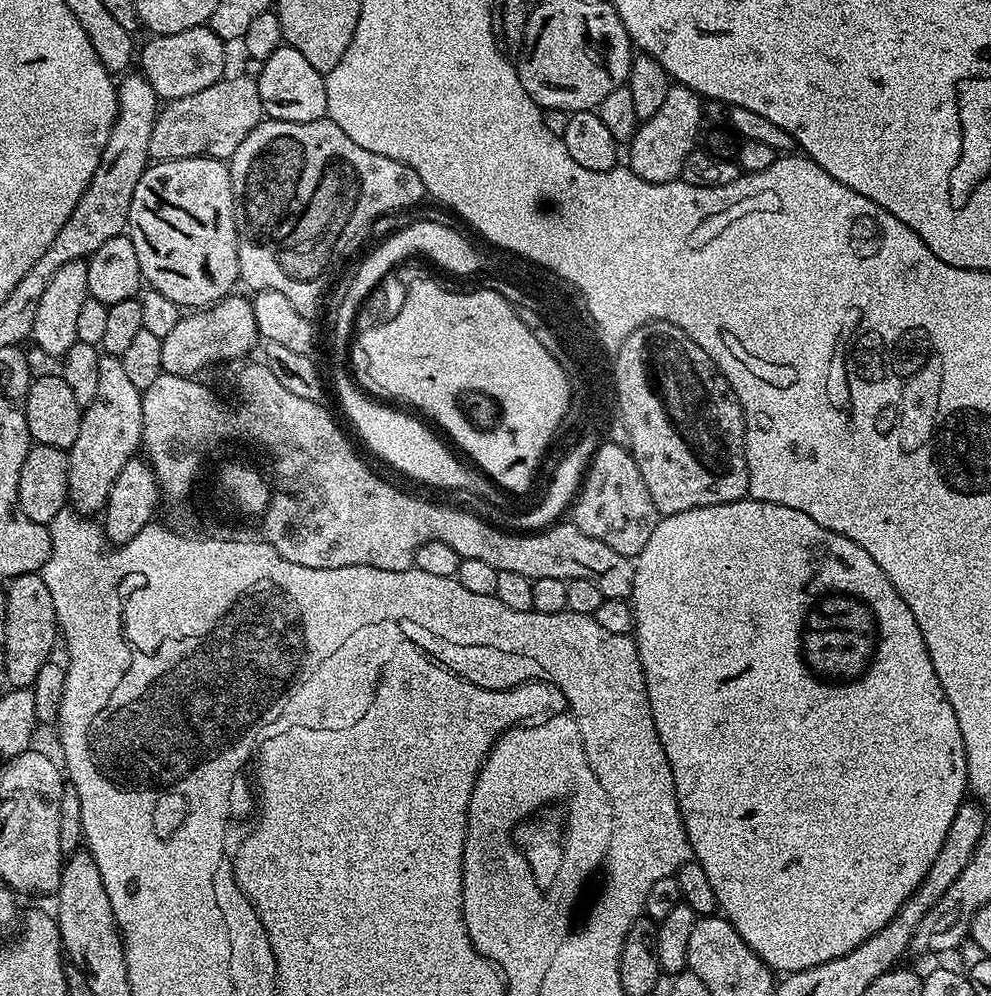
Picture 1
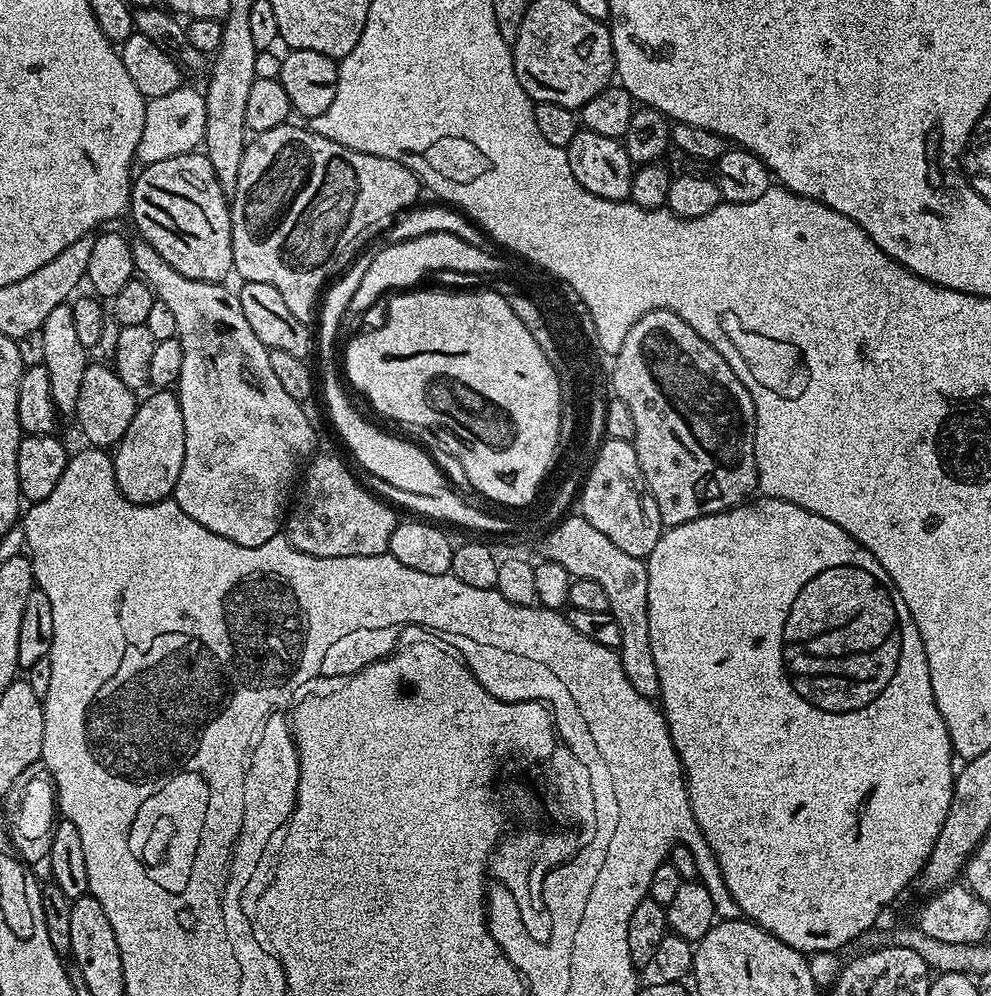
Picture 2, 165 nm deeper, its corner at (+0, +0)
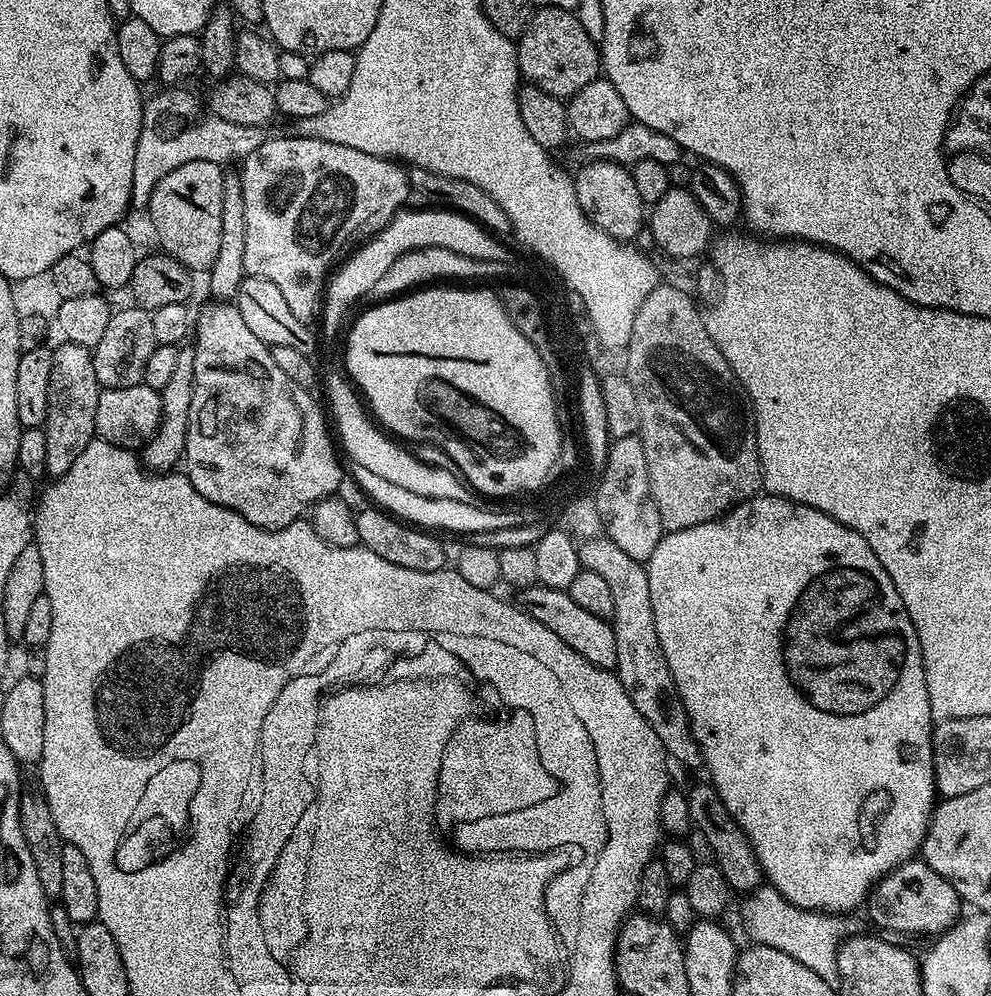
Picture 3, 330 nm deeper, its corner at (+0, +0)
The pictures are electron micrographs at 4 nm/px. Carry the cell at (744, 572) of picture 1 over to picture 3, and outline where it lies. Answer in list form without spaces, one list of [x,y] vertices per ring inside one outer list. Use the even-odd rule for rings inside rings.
[[[757,494],[751,500],[739,504],[730,512],[724,513],[716,520],[702,522],[698,526],[690,526],[690,530],[678,530],[677,532],[665,532],[664,537],[654,546],[654,554],[646,561],[648,569],[648,585],[650,586],[650,606],[654,610],[654,626],[658,630],[658,642],[662,642],[662,654],[666,658],[666,666],[670,666],[670,674],[674,678],[675,693],[684,703],[684,709],[688,715],[688,721],[692,727],[692,736],[698,742],[703,767],[708,767],[707,779],[720,795],[726,810],[732,815],[733,822],[742,829],[748,843],[753,848],[757,862],[763,872],[763,879],[779,892],[785,900],[794,906],[803,908],[809,912],[821,914],[852,914],[856,907],[863,905],[868,899],[868,893],[875,888],[876,883],[892,872],[898,866],[913,859],[923,849],[924,839],[928,824],[932,821],[933,811],[938,803],[936,779],[934,778],[934,758],[932,757],[932,729],[934,721],[930,710],[930,698],[926,690],[926,674],[922,662],[922,650],[918,642],[918,634],[910,622],[910,614],[906,614],[906,606],[902,606],[902,598],[898,590],[894,590],[894,582],[890,582],[890,574],[878,562],[878,554],[870,550],[870,542],[862,538],[850,526],[830,518],[830,514],[822,514],[822,510],[814,510],[805,504],[799,504],[793,500],[787,500],[781,496]]]

